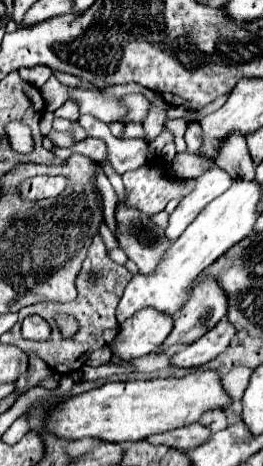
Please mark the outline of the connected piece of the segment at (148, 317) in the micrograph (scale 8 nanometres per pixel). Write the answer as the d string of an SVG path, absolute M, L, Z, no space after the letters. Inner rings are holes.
M144 309L120 325L118 335L110 341L110 349L122 361L134 361L142 355L156 351L154 347L172 331L174 319L154 309Z

